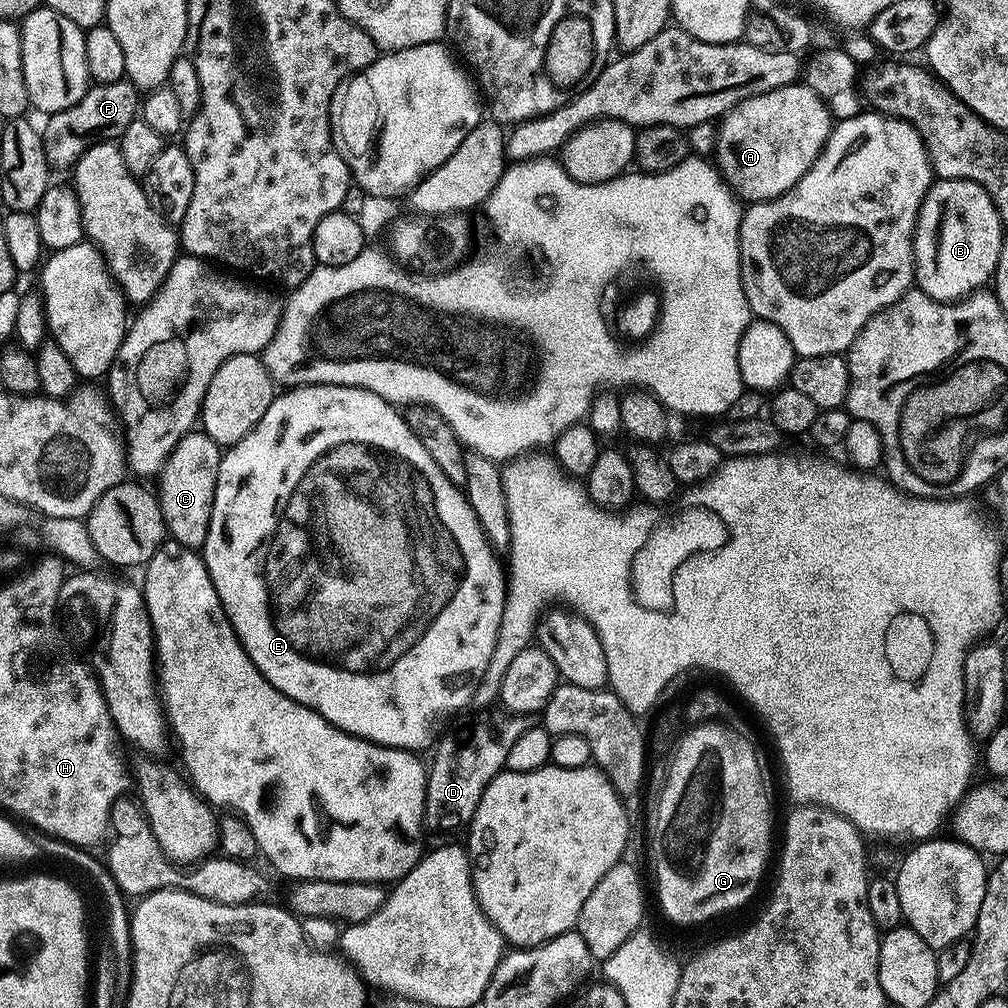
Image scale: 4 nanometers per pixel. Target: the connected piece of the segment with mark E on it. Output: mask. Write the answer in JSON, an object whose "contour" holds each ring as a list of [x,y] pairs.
{"contour":[[[302,384],[299,386],[289,387],[281,391],[281,394],[273,395],[270,402],[270,410],[262,414],[258,426],[246,434],[237,444],[231,445],[221,455],[220,465],[218,466],[218,486],[214,494],[214,510],[210,518],[210,530],[206,534],[206,542],[202,549],[204,565],[214,582],[214,590],[218,590],[220,605],[224,607],[224,613],[228,615],[228,620],[232,624],[232,629],[236,631],[236,636],[242,642],[246,654],[258,666],[258,670],[265,676],[268,681],[276,687],[279,692],[286,694],[294,702],[314,710],[326,722],[330,722],[336,728],[341,728],[343,732],[348,732],[351,736],[357,736],[363,740],[370,741],[371,744],[381,744],[387,748],[398,748],[401,750],[416,750],[412,748],[428,748],[432,744],[432,739],[437,739],[438,733],[434,731],[434,722],[444,720],[447,712],[456,712],[459,708],[468,708],[472,700],[472,691],[475,690],[476,684],[486,666],[490,662],[490,656],[494,654],[494,642],[498,634],[498,628],[502,622],[502,610],[504,609],[504,594],[506,591],[502,572],[500,572],[493,560],[494,554],[483,532],[480,529],[479,522],[475,518],[474,510],[469,504],[467,495],[457,485],[452,484],[442,470],[426,454],[426,446],[412,433],[407,419],[403,415],[399,416],[397,409],[389,404],[378,394],[374,394],[365,388],[355,388],[354,386],[342,386],[341,384]]]}

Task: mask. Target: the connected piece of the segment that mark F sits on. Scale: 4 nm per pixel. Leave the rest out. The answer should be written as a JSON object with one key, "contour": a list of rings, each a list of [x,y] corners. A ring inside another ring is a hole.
{"contour":[[[125,78],[113,84],[93,83],[85,92],[83,98],[74,102],[61,112],[51,113],[48,120],[42,124],[44,137],[44,149],[49,165],[53,169],[71,169],[79,160],[80,155],[94,144],[119,141],[120,136],[130,126],[130,122],[138,119],[138,113],[142,108],[142,96],[132,81]]]}

